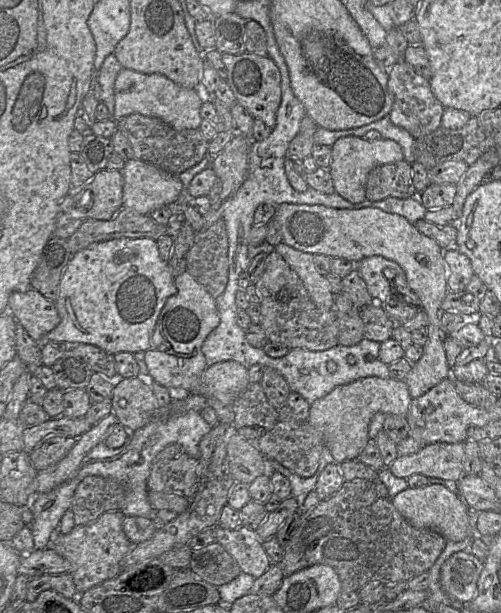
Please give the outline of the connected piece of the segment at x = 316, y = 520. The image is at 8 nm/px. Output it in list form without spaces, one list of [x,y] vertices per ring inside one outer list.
[[[355,479],[345,481],[332,496],[302,511],[300,525],[285,545],[283,558],[278,564],[285,577],[316,564],[331,566],[339,577],[342,590],[358,591],[370,581],[384,584],[409,581],[429,571],[446,543],[447,540],[437,532],[419,529],[407,522],[396,510],[392,500],[378,496],[374,481]]]

